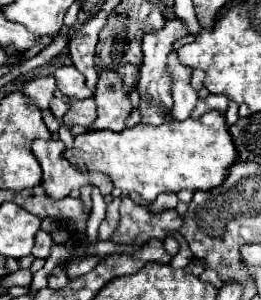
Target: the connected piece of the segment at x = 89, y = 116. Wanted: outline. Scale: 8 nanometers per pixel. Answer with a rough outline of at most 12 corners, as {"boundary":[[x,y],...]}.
{"boundary":[[93,98],[69,102],[63,116],[67,128],[89,128],[97,118]]}

